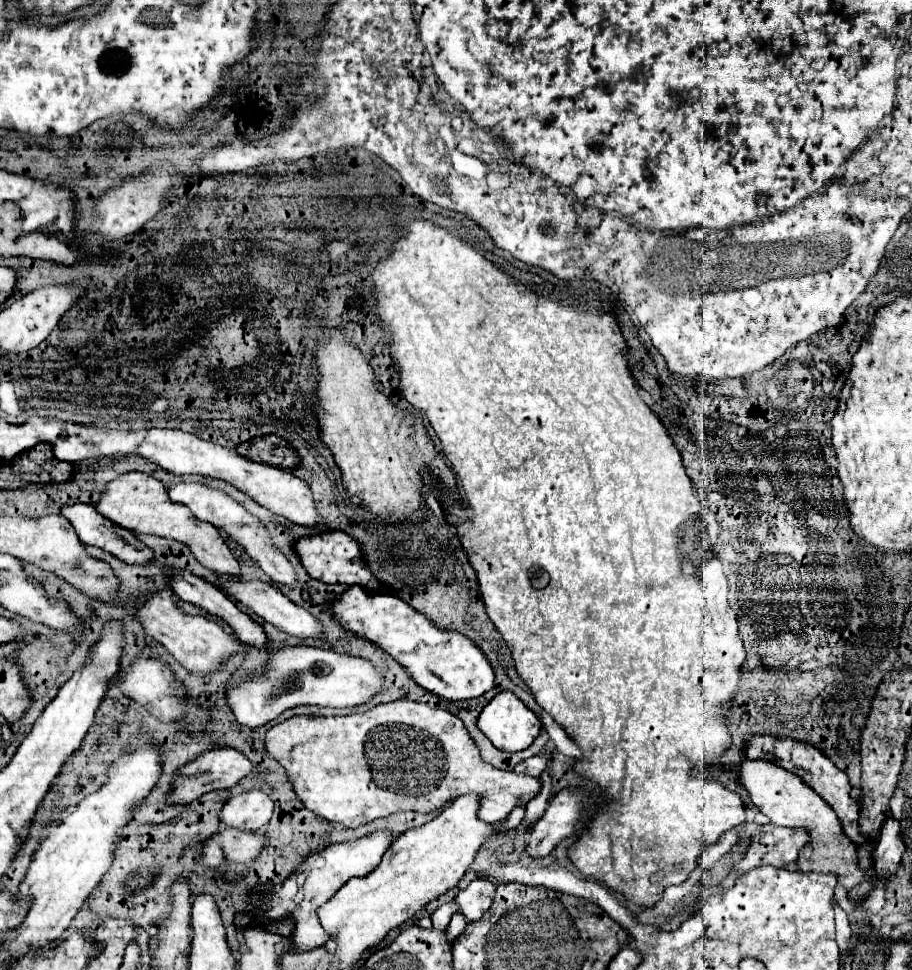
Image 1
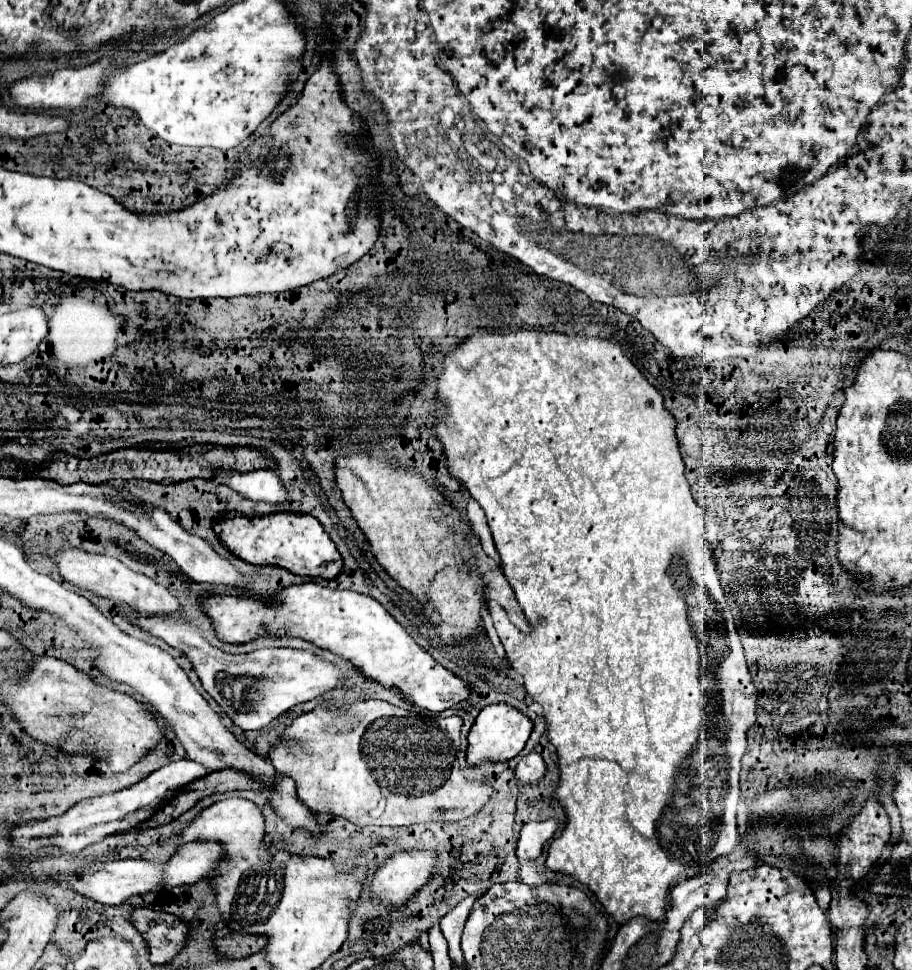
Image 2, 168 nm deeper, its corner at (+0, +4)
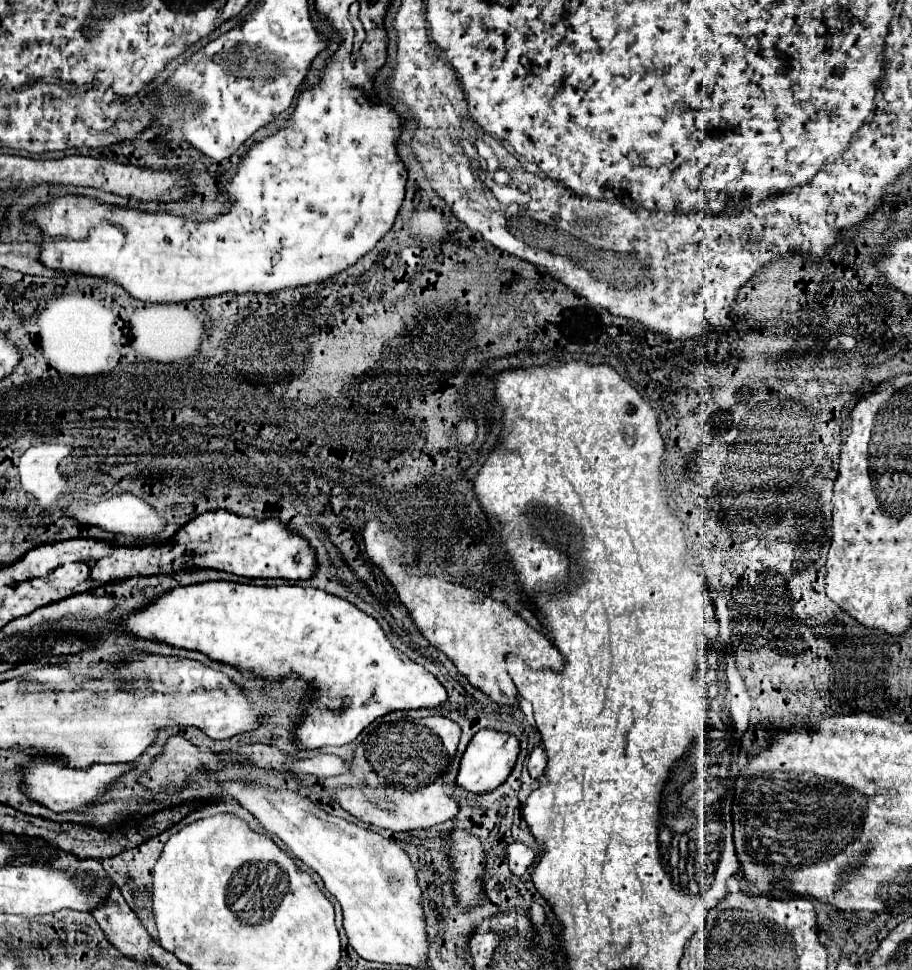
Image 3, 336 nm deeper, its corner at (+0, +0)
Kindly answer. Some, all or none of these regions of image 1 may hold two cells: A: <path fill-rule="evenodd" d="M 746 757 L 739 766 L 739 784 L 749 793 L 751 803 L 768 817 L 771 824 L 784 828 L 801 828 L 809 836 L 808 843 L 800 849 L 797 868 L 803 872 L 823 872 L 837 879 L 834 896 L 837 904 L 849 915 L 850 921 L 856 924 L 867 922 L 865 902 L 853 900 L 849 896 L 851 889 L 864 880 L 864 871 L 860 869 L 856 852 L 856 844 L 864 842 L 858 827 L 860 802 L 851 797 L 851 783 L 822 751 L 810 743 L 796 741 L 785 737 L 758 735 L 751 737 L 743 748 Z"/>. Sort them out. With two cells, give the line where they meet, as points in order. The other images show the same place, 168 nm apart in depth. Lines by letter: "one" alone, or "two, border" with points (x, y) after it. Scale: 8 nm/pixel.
A: two, border (746, 759), (766, 759), (797, 775), (835, 812), (843, 832), (855, 844)

